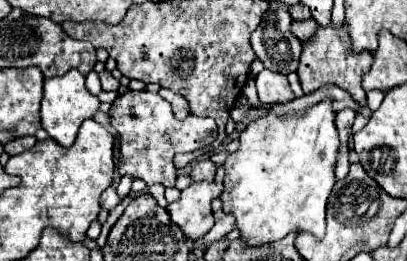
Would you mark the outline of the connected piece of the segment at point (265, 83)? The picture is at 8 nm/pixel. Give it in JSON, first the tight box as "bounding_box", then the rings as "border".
{"bounding_box":[257,69,295,105],"border":[[[263,69],[257,77],[257,93],[261,103],[265,105],[273,105],[273,103],[285,103],[291,101],[295,95],[287,83],[287,77],[283,73],[275,73],[275,71],[267,71]]]}

